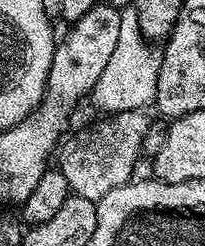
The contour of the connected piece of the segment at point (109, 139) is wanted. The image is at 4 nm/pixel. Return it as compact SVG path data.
M144 110L106 114L101 117L105 119L91 124L86 131L73 131L60 144L59 169L63 177L67 177L67 185L72 194L96 201L111 193L111 189L119 189L134 178L133 170L145 151L145 138L151 122L150 116L145 114Z

